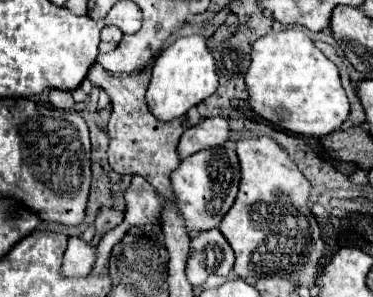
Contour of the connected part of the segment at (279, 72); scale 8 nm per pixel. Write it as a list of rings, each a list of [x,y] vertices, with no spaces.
[[[298,29],[264,35],[252,45],[252,63],[244,77],[252,109],[282,131],[322,137],[344,123],[350,105],[342,89],[336,65]]]

